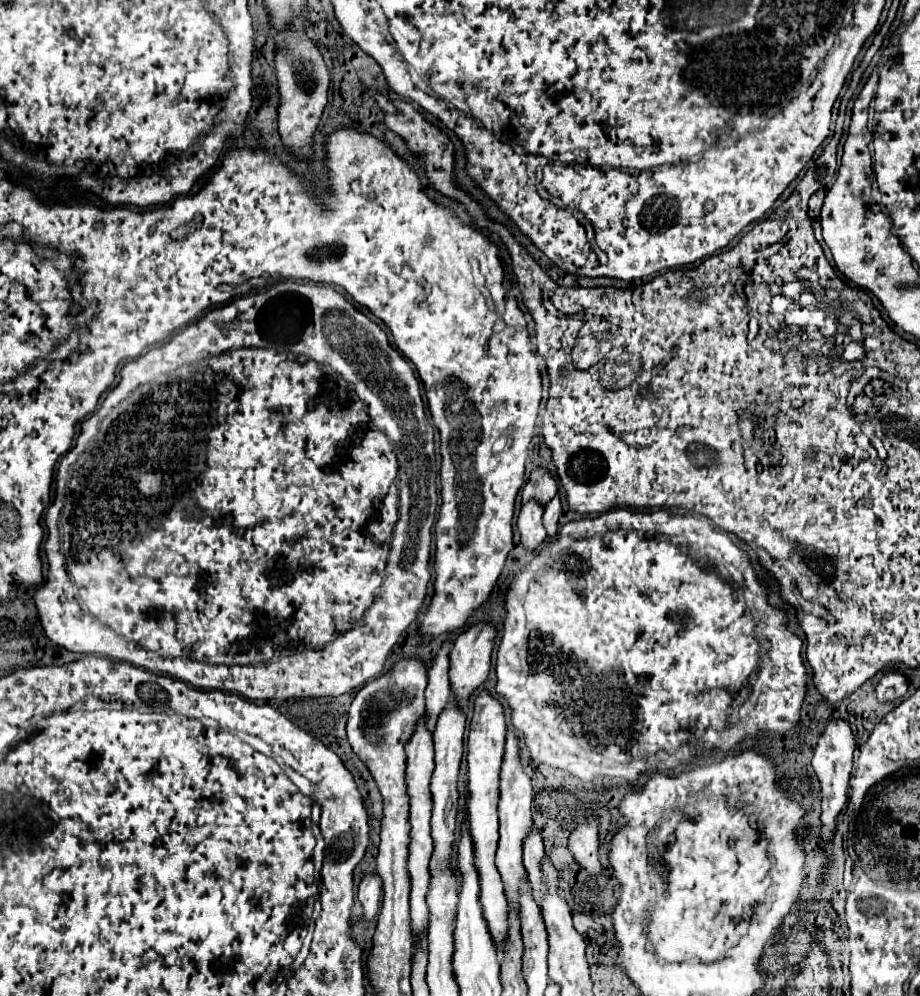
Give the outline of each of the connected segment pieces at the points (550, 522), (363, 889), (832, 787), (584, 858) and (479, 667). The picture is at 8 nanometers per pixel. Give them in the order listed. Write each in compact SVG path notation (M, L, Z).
M556 494L544 510L544 526L548 530L548 536L554 536L558 532L558 518L562 514L562 502L560 502L560 494Z
M376 872L364 874L360 886L358 886L358 900L364 908L364 918L372 920L378 914L380 908L380 894L382 894L382 880Z
M832 718L826 724L826 730L822 732L822 736L818 738L818 744L814 750L812 766L816 770L820 784L822 784L822 824L824 824L822 836L824 836L824 840L832 838L834 826L836 826L836 816L844 808L846 798L848 798L848 782L850 782L854 748L856 748L856 742L854 742L854 734L852 734L850 724L844 718Z
M592 818L584 826L578 826L570 836L570 850L574 858L588 870L590 876L600 874L598 860L598 820Z
M480 622L480 624L470 626L462 634L458 634L456 642L452 644L448 680L450 680L450 690L452 690L452 696L454 696L454 704L458 708L466 708L470 696L476 690L480 690L482 684L488 680L488 672L490 672L490 652L492 652L494 636L496 636L494 626L492 624L486 624L486 622Z

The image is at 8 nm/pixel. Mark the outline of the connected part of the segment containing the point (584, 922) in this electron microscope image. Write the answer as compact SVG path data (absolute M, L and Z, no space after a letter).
M576 910L576 914L574 914L574 926L576 926L576 930L578 930L580 934L584 934L586 930L594 928L596 924L594 924L588 916L584 916L584 914L582 914L582 910Z

